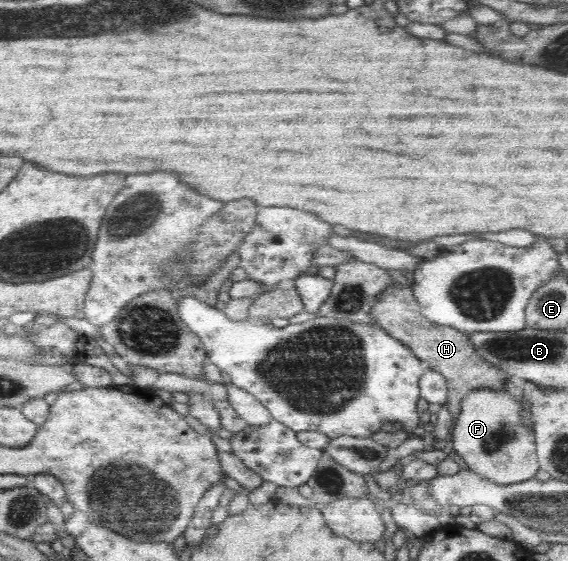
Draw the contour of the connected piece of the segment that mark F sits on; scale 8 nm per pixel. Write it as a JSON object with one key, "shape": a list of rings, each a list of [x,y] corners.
{"shape":[[[507,390],[469,391],[461,400],[460,413],[451,432],[453,453],[459,454],[475,474],[497,485],[508,486],[535,478],[540,462],[536,456],[534,429],[523,424],[521,411],[531,411],[530,404],[526,398],[516,400]]]}

